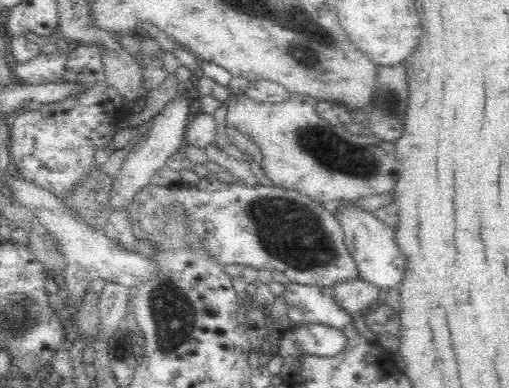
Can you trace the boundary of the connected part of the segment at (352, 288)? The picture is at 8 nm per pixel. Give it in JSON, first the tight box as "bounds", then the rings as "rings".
{"bounds":[333,279,380,315],"rings":[[[350,279],[333,285],[333,299],[337,305],[349,315],[360,314],[361,311],[371,306],[380,293],[375,285],[360,279]]]}

